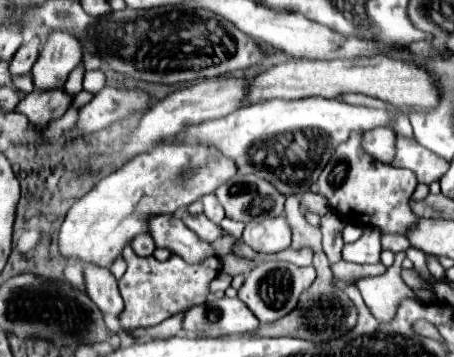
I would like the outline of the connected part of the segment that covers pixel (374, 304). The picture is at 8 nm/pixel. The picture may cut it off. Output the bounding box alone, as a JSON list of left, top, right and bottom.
[354,251,416,322]

